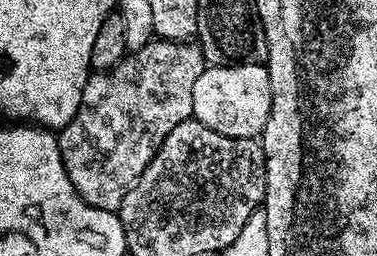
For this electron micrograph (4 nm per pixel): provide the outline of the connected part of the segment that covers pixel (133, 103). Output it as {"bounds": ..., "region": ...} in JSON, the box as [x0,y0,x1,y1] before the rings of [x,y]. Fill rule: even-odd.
{"bounds":[57,38,207,212],"region":[[[154,38],[143,48],[131,51],[107,72],[91,71],[72,122],[57,133],[64,170],[85,204],[109,212],[118,211],[124,202],[124,194],[128,194],[140,174],[144,174],[164,138],[168,138],[180,122],[193,117],[193,87],[207,67],[197,43]]]}

